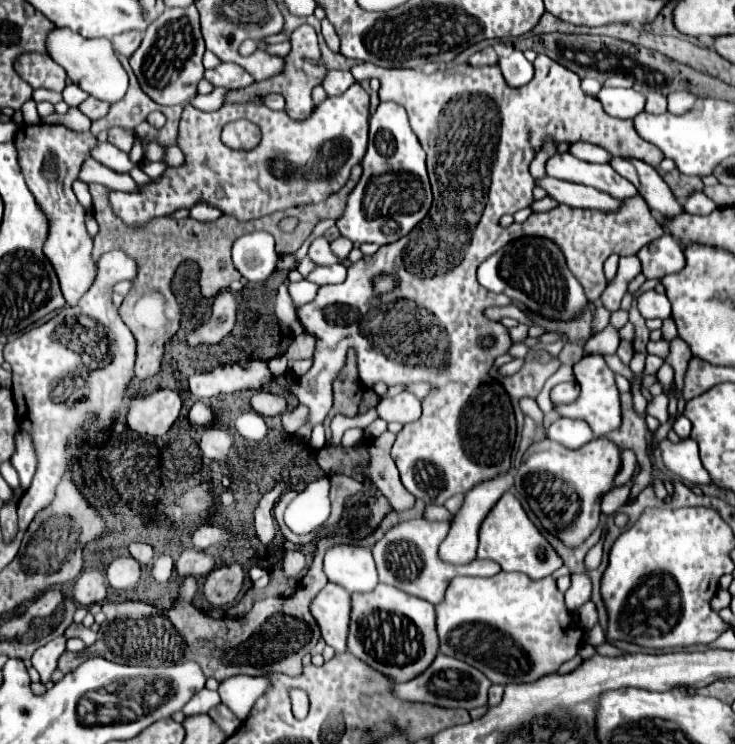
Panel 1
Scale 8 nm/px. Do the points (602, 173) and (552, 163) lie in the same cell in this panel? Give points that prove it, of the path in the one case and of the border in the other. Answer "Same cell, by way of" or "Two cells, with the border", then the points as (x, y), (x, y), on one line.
Same cell, by way of (577, 174)

